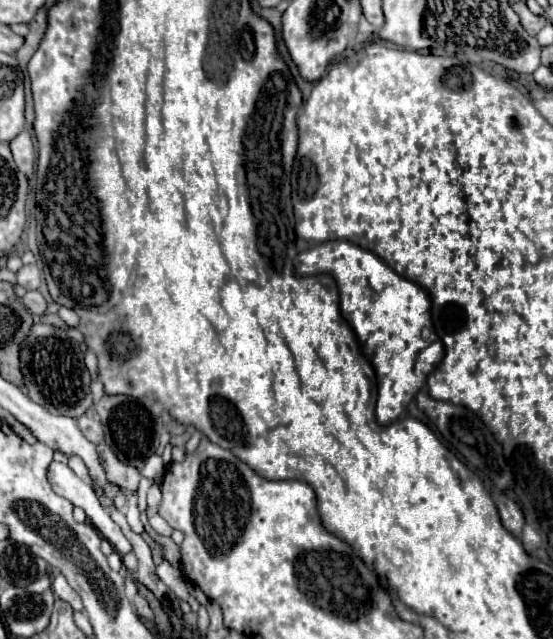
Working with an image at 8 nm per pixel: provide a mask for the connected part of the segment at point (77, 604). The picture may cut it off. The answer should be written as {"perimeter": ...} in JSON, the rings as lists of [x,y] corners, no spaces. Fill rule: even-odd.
{"perimeter":[[[61,573],[55,575],[51,587],[53,587],[53,593],[55,593],[61,601],[67,601],[67,603],[73,607],[73,611],[83,611],[83,603],[81,603],[79,593],[67,583],[67,579],[65,579]]]}

